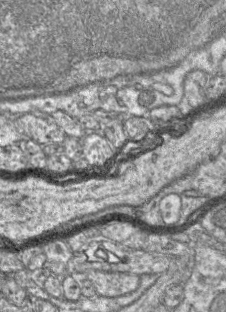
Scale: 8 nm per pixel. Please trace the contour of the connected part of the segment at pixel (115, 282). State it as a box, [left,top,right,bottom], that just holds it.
[85,271,140,296]

